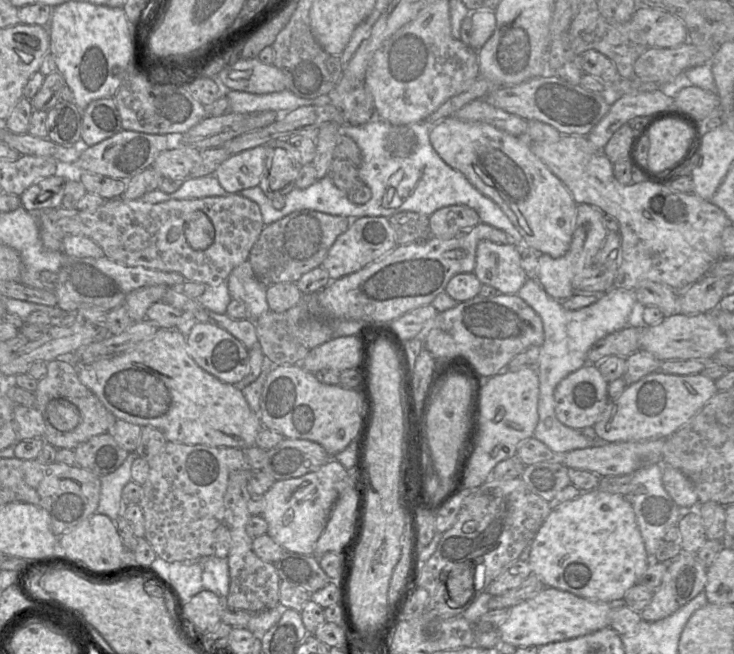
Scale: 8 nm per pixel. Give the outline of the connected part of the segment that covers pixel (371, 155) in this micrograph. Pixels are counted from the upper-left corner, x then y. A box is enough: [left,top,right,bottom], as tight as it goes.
[239,117,525,248]

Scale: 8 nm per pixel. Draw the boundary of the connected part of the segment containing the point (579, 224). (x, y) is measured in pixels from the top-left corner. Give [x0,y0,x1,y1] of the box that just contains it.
[536,204,608,301]

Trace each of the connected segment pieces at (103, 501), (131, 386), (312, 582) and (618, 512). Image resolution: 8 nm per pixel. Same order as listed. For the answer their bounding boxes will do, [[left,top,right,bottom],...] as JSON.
[[97,452,138,521],[77,328,263,449],[273,551,332,594],[528,489,649,604]]

